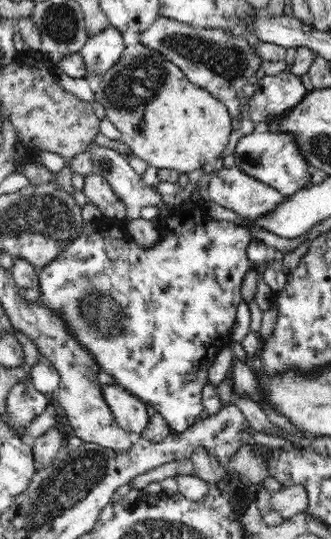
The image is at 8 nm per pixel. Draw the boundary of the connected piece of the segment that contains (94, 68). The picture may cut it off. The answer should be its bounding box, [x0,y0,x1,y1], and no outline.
[80,26,126,75]

